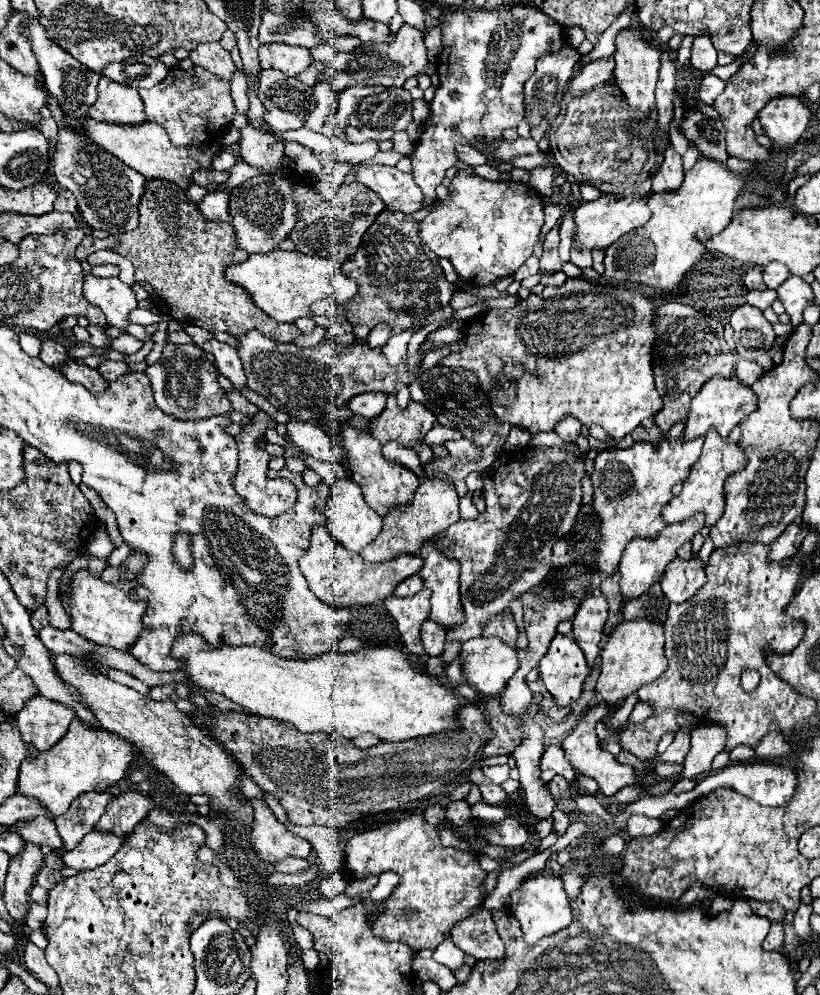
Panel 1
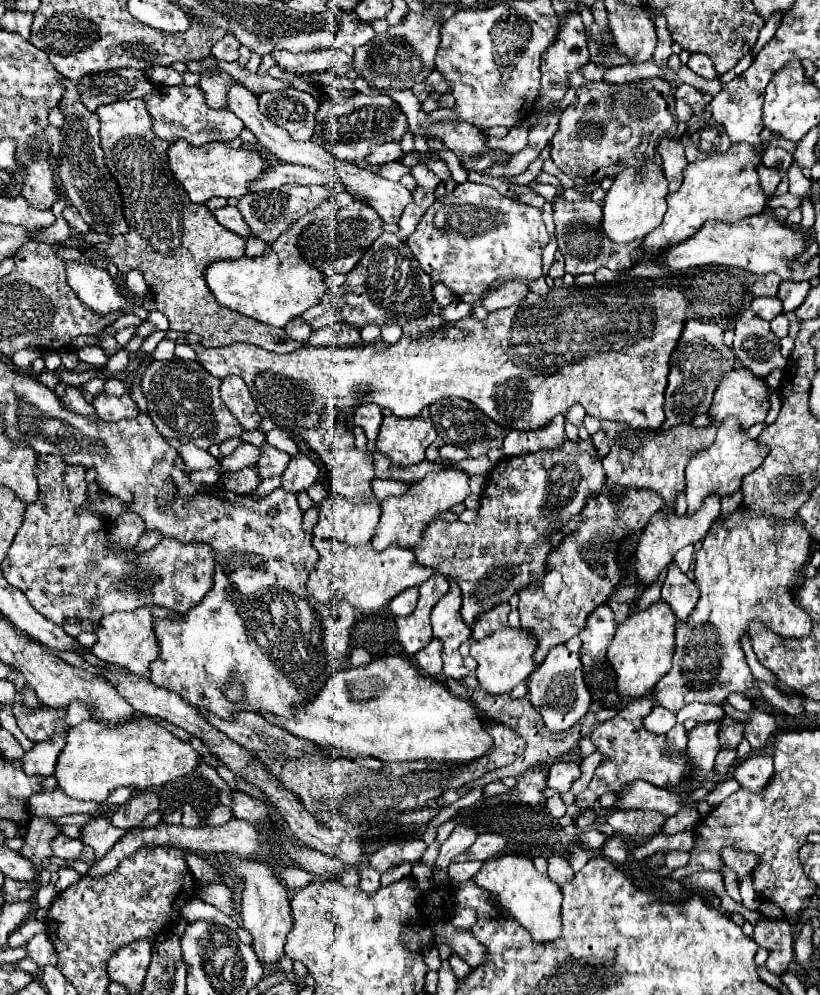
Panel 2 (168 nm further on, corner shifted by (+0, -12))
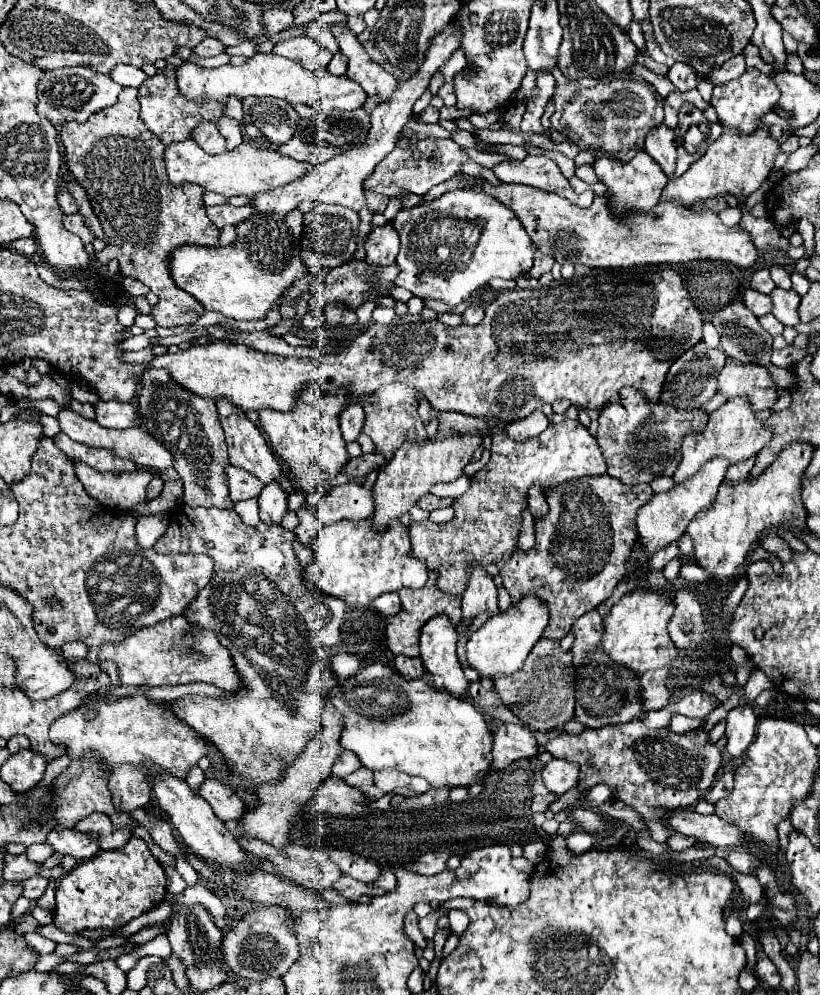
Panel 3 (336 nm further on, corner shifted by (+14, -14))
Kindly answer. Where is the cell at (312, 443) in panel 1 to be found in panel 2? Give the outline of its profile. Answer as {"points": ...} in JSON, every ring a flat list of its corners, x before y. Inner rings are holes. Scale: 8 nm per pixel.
{"points":[[300,453,288,463,288,469,282,475,282,489,294,495,308,491,312,483,318,479,318,473,318,465]]}

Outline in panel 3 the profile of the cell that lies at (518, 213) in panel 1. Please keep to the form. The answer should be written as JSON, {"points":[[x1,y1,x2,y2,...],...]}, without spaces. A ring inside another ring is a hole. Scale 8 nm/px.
{"points":[[448,191,434,201,424,201,416,207,402,209,394,217,394,227,400,235,400,253,396,263,400,267,400,275,396,277,396,285,408,289,420,299,436,299,450,307,466,301,472,291,480,285,488,283,492,277,516,279,522,273,528,273,534,261,536,245,522,227,520,219,510,211,510,207,502,205,498,199,482,193,482,191]]}

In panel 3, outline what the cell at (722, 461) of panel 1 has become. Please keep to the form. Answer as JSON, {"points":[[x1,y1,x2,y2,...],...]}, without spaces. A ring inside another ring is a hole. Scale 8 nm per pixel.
{"points":[[728,399,718,411,714,411,710,415,708,425,704,427,702,433,686,435,686,439,682,441,682,459,680,459,680,465,672,479,676,485,684,483,686,479,694,477,702,469,704,463,712,461,714,457,724,457,732,465,738,461,746,461,748,457,758,455,770,439,772,439,772,431,756,419,756,415,754,415,754,411,750,411,750,405,746,403,746,399]]}

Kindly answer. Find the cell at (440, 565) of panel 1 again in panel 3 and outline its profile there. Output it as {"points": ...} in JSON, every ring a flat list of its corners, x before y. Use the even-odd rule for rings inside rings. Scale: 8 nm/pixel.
{"points":[[444,613,436,615,420,631,420,657,432,675,440,675,444,679,446,691,464,695,470,683,456,659,456,641,456,623,446,619]]}

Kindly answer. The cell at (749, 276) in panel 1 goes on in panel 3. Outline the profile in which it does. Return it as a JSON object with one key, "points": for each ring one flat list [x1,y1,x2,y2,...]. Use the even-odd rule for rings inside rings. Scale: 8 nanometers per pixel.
{"points":[[758,269,758,271,752,275,752,279,750,279,750,289,758,291,758,293,766,293,766,295,768,295,774,287,776,287,776,285,774,285,768,269]]}

